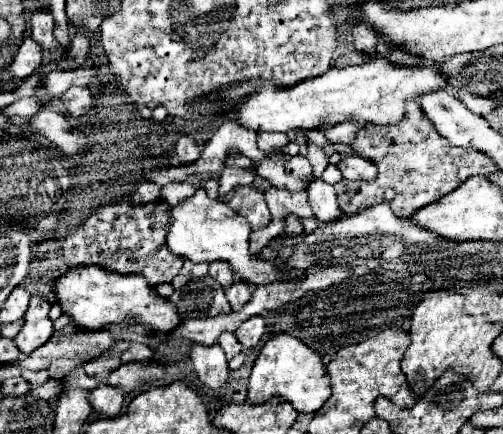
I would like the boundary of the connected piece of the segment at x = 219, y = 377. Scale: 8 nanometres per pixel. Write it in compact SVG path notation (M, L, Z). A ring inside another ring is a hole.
M194 344L190 352L190 360L196 368L200 382L206 384L208 388L220 388L230 374L228 360L224 356L224 350L218 344L214 346Z

